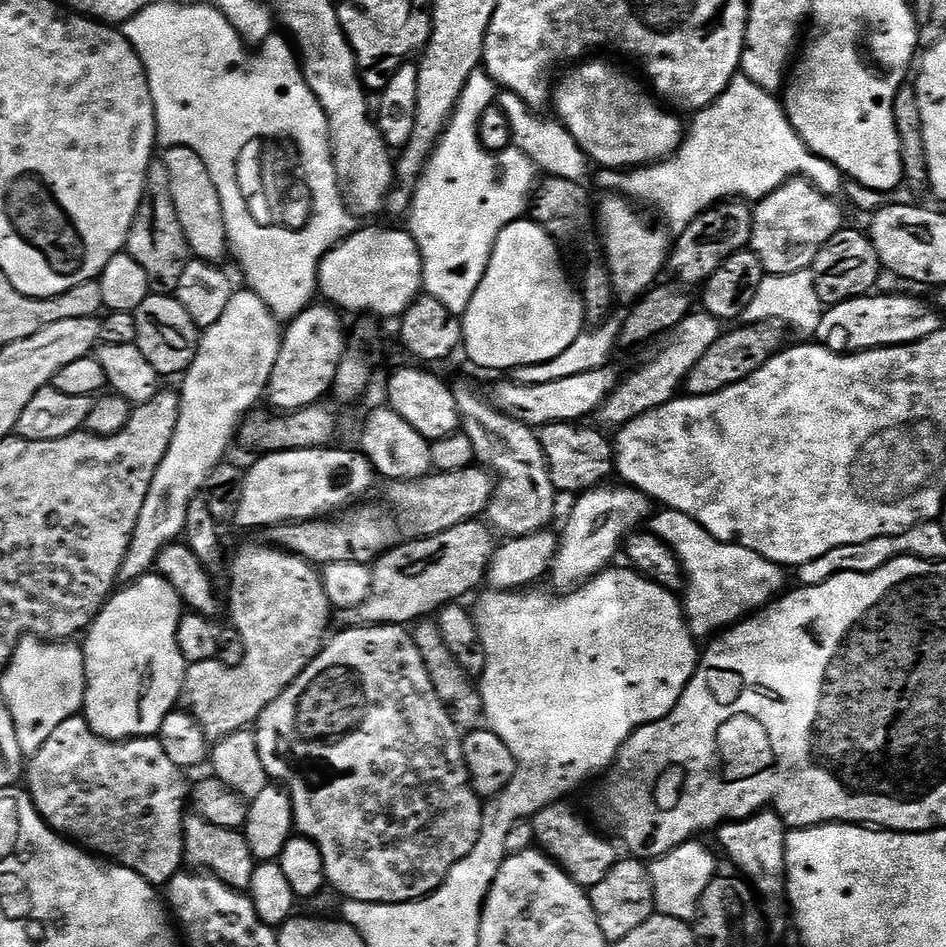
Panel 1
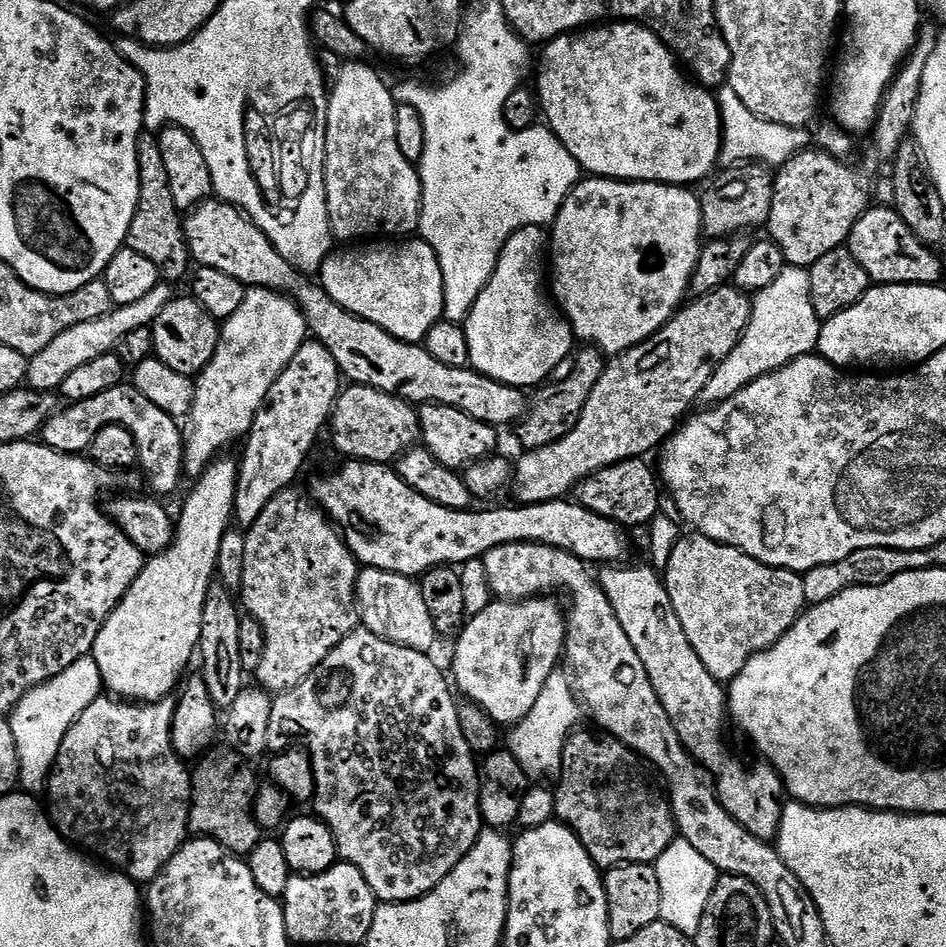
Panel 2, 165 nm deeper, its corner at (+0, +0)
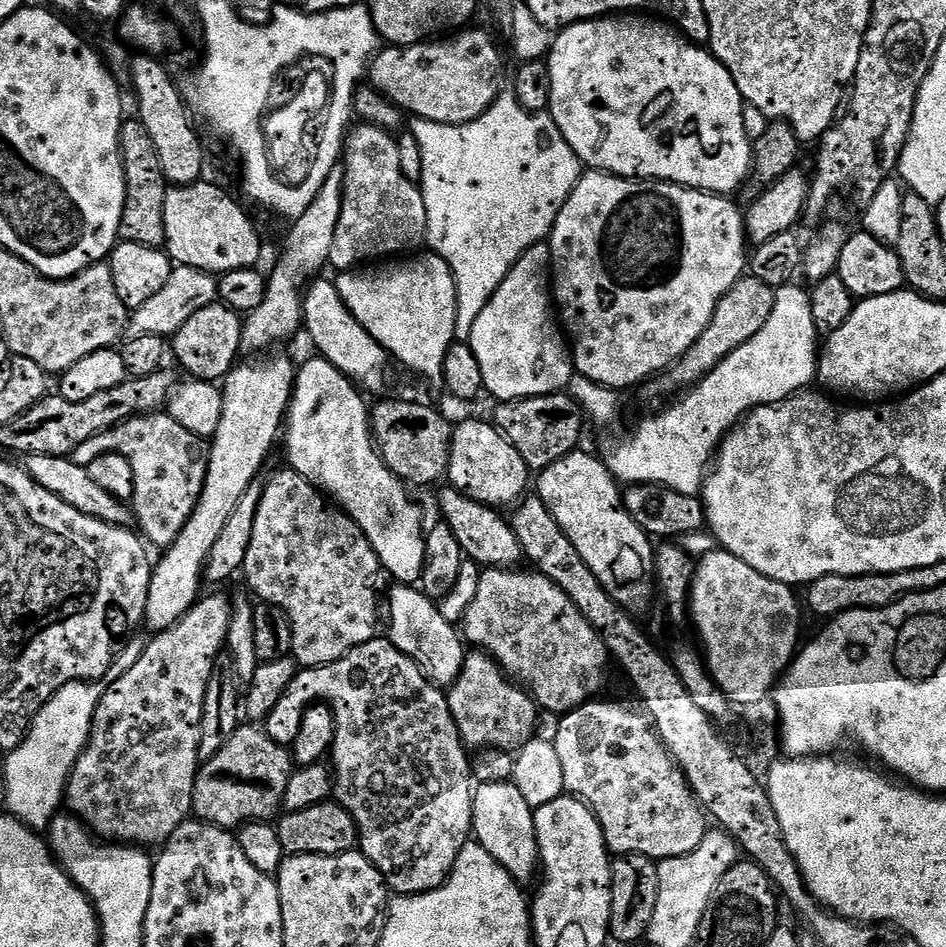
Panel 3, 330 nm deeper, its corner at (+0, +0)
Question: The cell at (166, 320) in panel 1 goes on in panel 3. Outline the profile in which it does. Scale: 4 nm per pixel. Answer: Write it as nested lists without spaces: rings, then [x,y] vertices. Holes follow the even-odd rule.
[[[219,302],[211,304],[198,310],[198,314],[194,314],[186,322],[186,326],[182,326],[182,330],[178,330],[176,335],[171,337],[171,355],[174,360],[176,356],[177,362],[188,371],[189,377],[213,382],[223,381],[241,359],[239,356],[242,356],[240,343],[243,329],[244,321],[241,313]]]

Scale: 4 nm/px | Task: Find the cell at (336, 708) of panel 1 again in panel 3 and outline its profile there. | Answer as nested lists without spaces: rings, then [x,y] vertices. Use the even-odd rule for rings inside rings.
[[[377,638],[366,642],[362,646],[352,648],[338,662],[327,664],[321,668],[306,668],[297,671],[294,682],[286,686],[286,694],[278,698],[278,706],[269,714],[266,721],[266,731],[268,737],[276,744],[290,746],[302,726],[304,711],[313,704],[326,704],[332,709],[334,722],[338,729],[338,752],[340,748],[340,776],[338,772],[338,791],[335,793],[335,803],[341,804],[349,812],[356,823],[356,835],[358,837],[359,851],[380,871],[382,878],[387,882],[389,889],[396,896],[416,896],[419,892],[433,892],[436,888],[441,888],[448,880],[448,875],[452,872],[452,867],[456,864],[458,854],[464,849],[464,845],[469,843],[472,831],[472,793],[474,791],[474,781],[472,779],[472,762],[469,749],[464,740],[460,737],[458,726],[450,714],[448,697],[436,685],[431,684],[420,672],[420,668],[413,660],[401,654],[392,644],[391,639]],[[384,780],[384,792],[379,792],[380,783]],[[340,792],[340,793],[339,793]]]

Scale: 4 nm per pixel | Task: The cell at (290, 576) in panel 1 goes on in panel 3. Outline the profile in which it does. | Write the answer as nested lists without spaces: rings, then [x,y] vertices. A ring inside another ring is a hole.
[[[291,470],[283,471],[274,473],[264,484],[264,493],[258,502],[258,514],[254,514],[254,534],[250,534],[250,550],[246,550],[246,562],[242,569],[242,576],[248,579],[249,590],[247,589],[247,591],[257,601],[278,606],[290,618],[290,626],[292,627],[291,659],[295,660],[301,669],[321,668],[327,664],[338,662],[350,649],[377,639],[376,623],[380,620],[380,612],[382,616],[382,592],[380,596],[382,569],[378,554],[370,546],[366,534],[348,517],[347,512],[341,510],[335,503],[330,502],[329,497],[319,488],[314,487],[309,480],[302,478],[302,474]]]

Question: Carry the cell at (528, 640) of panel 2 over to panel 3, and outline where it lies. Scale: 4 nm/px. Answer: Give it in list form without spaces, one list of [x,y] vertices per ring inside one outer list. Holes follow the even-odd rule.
[[[472,650],[465,655],[458,678],[447,689],[450,714],[465,745],[472,750],[503,748],[520,750],[538,732],[538,705],[519,684],[504,675],[487,652]]]

